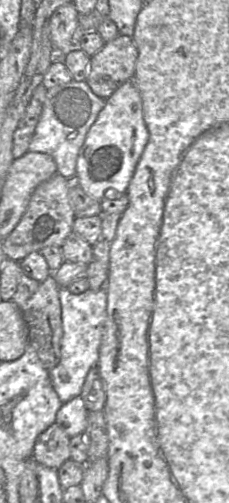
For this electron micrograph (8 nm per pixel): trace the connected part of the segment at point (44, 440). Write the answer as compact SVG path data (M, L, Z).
M55 422L38 436L33 449L33 460L38 465L58 470L70 459L70 439Z

